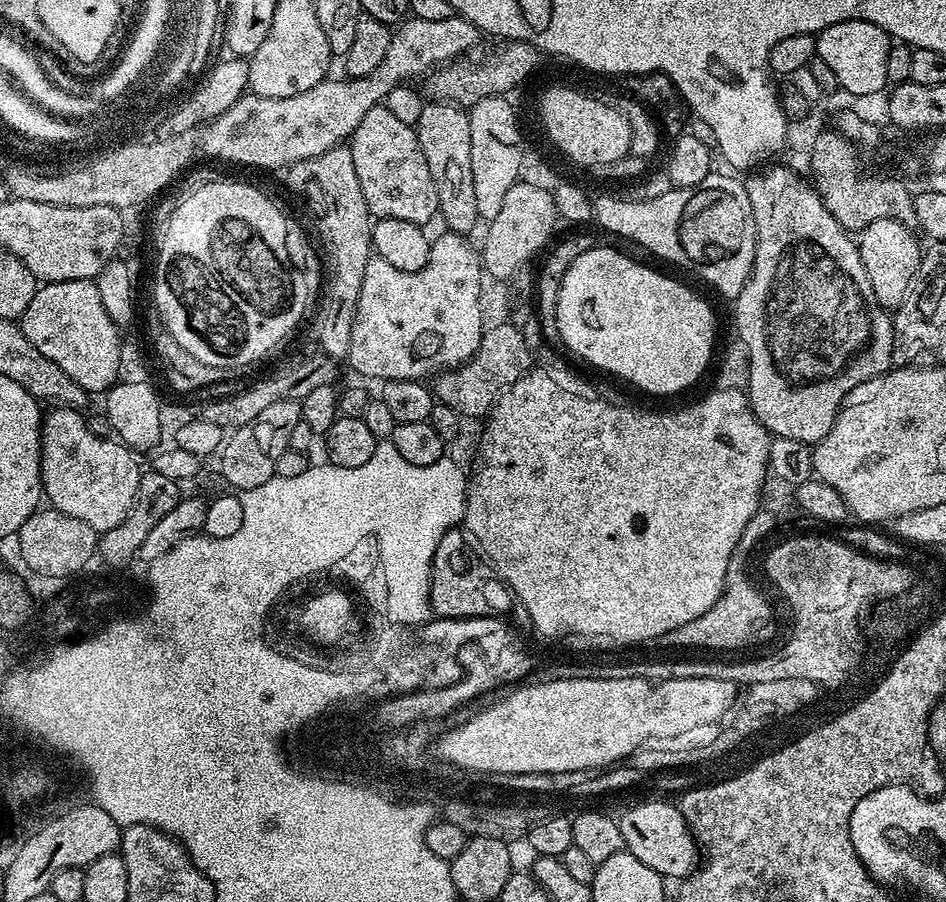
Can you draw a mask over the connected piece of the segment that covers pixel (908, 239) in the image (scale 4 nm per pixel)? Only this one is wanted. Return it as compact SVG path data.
M878 218L870 222L870 226L860 229L858 233L858 247L862 266L866 266L866 274L870 278L870 286L874 288L874 298L889 310L894 310L902 302L908 284L920 265L922 244L916 241L909 225L902 220Z

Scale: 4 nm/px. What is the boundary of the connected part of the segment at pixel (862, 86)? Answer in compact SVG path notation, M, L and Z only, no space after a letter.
M834 22L834 26L826 26L821 32L815 33L815 37L817 57L830 66L841 89L854 95L866 95L889 87L886 78L886 58L894 41L878 26L874 26L874 22Z

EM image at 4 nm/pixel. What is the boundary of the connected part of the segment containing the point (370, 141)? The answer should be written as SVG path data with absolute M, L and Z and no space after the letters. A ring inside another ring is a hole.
M382 106L372 108L366 118L358 122L358 130L350 137L354 158L354 174L358 174L358 186L362 186L362 198L376 218L402 218L402 222L427 225L427 220L436 220L438 190L434 190L434 178L430 178L430 166L418 146L413 125L394 118L390 110Z

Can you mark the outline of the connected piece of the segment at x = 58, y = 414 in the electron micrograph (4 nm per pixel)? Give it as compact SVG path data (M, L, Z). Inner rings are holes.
M56 406L49 412L52 413L43 417L40 426L40 487L47 503L62 514L70 514L70 518L78 518L78 522L86 522L97 534L114 530L130 514L138 494L142 467L136 461L137 453L115 438L104 439L94 434L83 411Z

